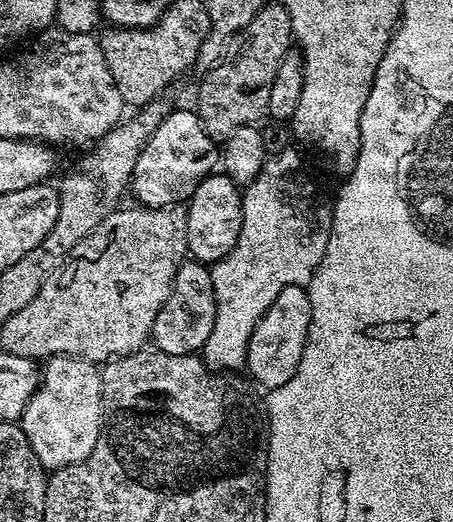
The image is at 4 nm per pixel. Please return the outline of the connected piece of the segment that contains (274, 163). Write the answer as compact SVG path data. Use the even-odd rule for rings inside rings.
M296 151L269 154L258 177L254 177L254 181L243 188L242 233L238 233L234 249L211 264L216 312L214 329L210 329L210 337L206 337L202 358L217 373L236 373L239 367L241 370L247 364L250 333L254 333L254 325L258 325L266 309L274 305L274 297L278 297L282 289L307 288L322 261L322 253L326 253L326 241L332 228L332 208L316 196L316 183L303 171L303 167L304 159Z

